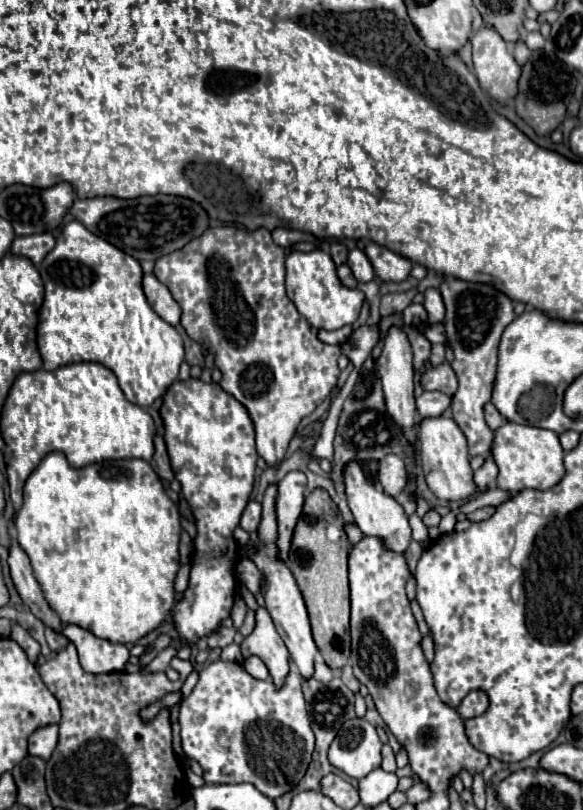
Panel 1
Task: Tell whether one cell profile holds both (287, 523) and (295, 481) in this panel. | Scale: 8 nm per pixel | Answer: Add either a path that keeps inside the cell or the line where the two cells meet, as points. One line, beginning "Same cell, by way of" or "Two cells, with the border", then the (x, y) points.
Same cell, by way of (291, 487)

